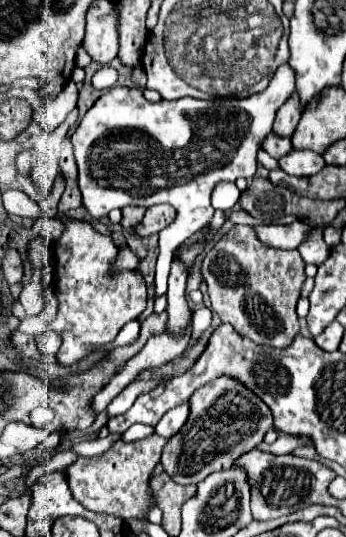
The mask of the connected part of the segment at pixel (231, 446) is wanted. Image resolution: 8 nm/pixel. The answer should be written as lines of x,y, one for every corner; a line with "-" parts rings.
217,376
207,382
189,400
191,414
185,422
183,430
169,438
161,464
165,472
177,484
197,484
207,474
217,470
227,470
235,464
235,460
261,444
265,432
273,426
271,410
265,406
255,392
251,392
243,382
231,376

